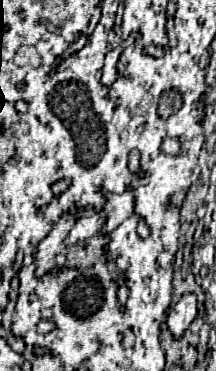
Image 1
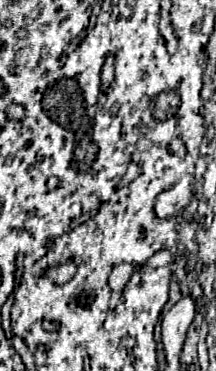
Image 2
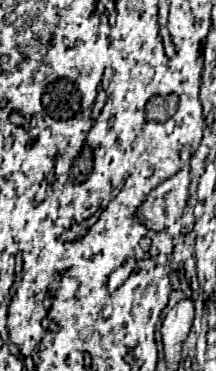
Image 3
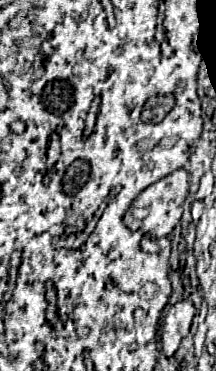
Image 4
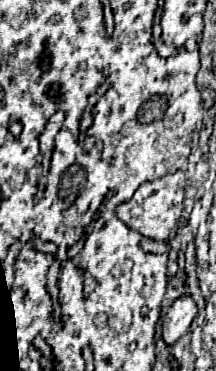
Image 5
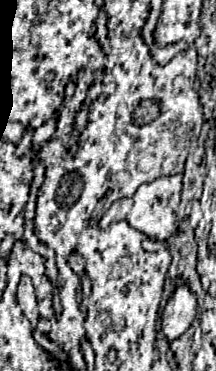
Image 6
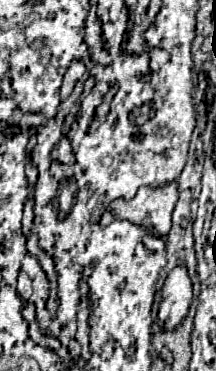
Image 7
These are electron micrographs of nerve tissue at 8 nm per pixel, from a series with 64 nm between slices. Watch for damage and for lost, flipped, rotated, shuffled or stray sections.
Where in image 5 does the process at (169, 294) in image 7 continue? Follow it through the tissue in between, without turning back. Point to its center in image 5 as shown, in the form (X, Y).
(178, 322)

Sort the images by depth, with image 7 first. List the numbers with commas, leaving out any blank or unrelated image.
7, 6, 5, 4, 3, 2, 1

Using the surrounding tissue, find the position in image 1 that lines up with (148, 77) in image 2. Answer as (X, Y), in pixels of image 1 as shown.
(149, 77)

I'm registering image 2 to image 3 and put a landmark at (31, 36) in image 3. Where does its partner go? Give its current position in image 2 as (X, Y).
(31, 37)

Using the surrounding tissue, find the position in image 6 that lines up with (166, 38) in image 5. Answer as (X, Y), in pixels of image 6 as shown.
(165, 38)

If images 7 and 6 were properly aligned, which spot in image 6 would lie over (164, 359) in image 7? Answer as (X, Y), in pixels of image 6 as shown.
(166, 360)

